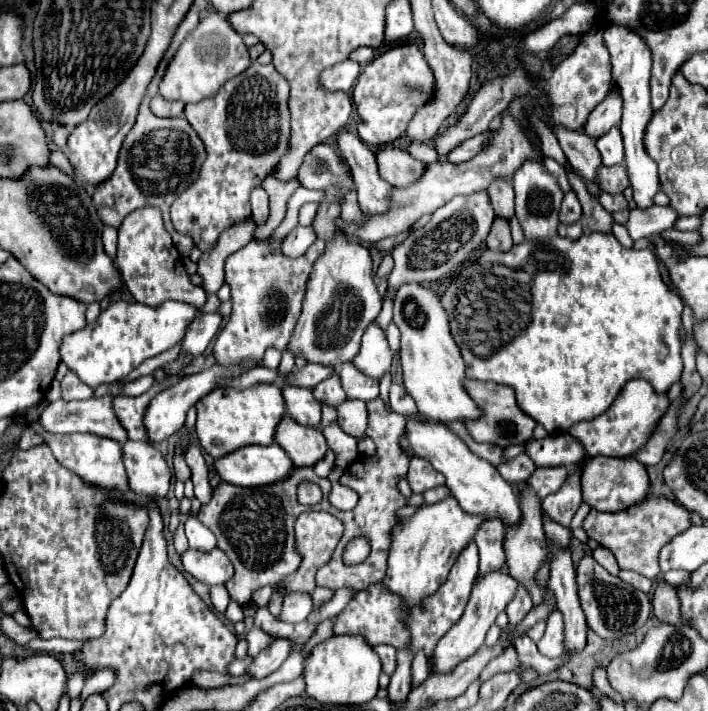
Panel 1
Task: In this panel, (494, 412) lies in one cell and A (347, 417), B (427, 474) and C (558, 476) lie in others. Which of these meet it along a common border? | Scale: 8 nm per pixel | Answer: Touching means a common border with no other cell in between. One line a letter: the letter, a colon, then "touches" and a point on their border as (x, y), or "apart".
A: apart
B: apart
C: apart

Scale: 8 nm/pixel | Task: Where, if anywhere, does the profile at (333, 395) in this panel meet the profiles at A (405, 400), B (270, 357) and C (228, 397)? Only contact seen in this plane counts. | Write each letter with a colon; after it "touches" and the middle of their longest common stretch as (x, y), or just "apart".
A: apart
B: apart
C: apart

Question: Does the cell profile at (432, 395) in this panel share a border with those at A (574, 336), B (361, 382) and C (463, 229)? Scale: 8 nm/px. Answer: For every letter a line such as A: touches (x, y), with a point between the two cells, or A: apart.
A: touches (452, 336)
B: apart
C: touches (407, 283)

